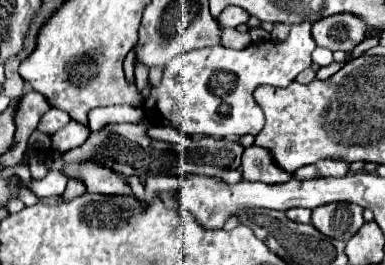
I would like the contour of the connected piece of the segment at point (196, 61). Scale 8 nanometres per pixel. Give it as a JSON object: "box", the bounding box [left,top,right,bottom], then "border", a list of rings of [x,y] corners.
{"box":[143,23,315,137],"border":[[[299,23],[291,27],[291,33],[285,41],[275,43],[275,41],[261,41],[261,43],[251,43],[249,47],[235,51],[235,49],[225,49],[221,45],[217,47],[207,47],[207,49],[197,49],[191,53],[181,55],[179,59],[173,59],[167,69],[163,71],[163,79],[159,87],[151,89],[151,95],[143,101],[143,113],[147,121],[153,125],[169,125],[179,129],[183,135],[205,135],[205,137],[241,137],[241,135],[257,135],[261,127],[265,125],[265,117],[261,107],[253,99],[253,91],[259,85],[271,85],[271,87],[287,87],[293,83],[293,79],[311,65],[311,51],[315,49],[315,41],[311,37],[311,23]]]}

